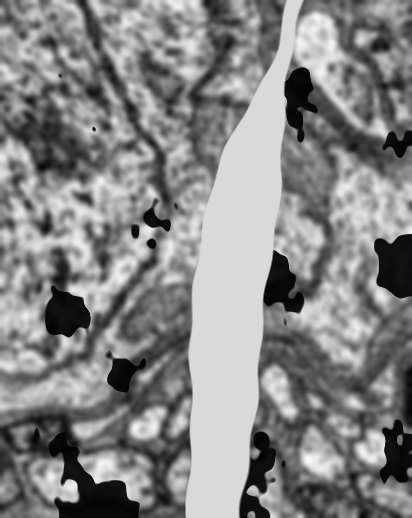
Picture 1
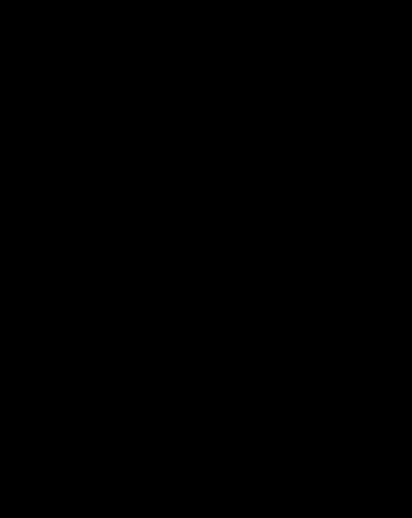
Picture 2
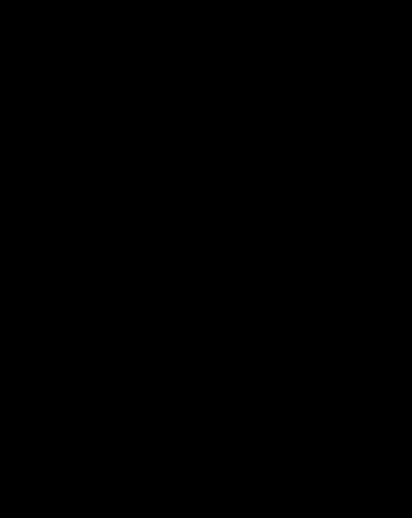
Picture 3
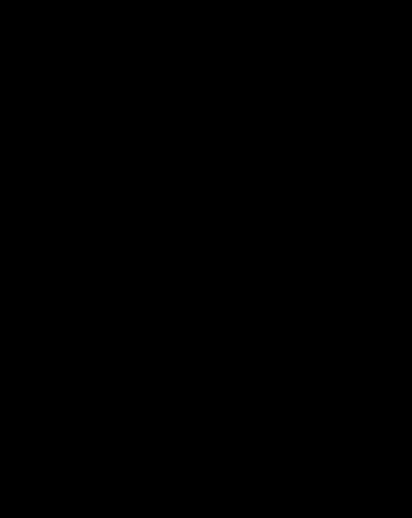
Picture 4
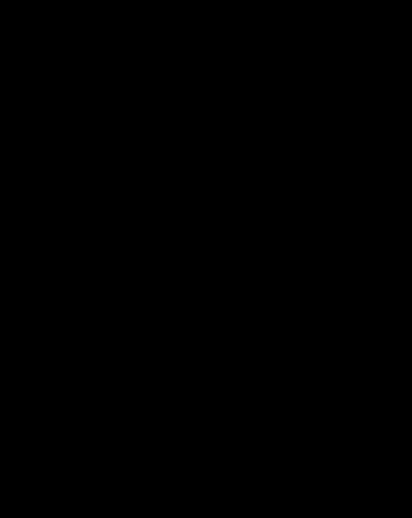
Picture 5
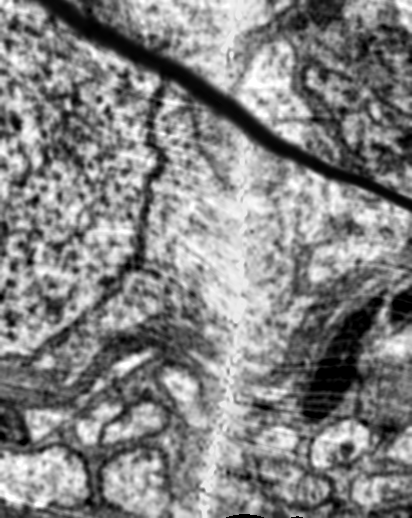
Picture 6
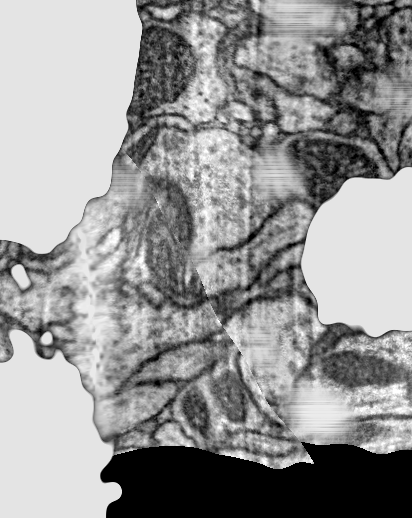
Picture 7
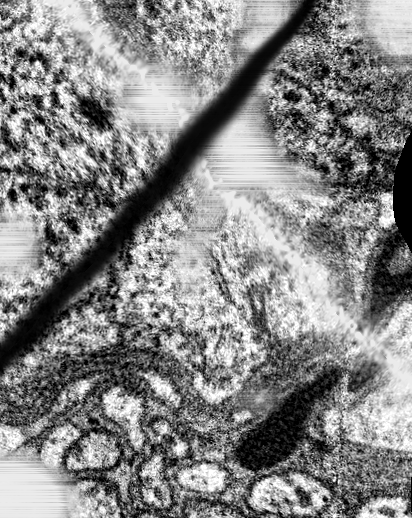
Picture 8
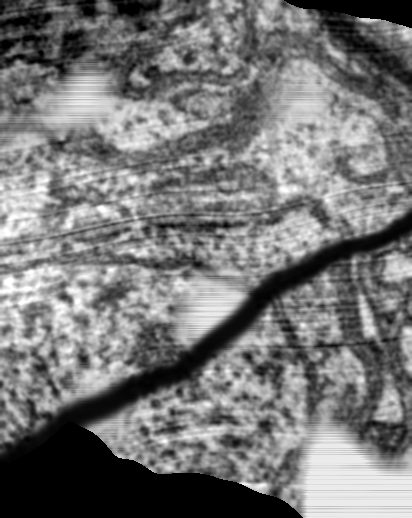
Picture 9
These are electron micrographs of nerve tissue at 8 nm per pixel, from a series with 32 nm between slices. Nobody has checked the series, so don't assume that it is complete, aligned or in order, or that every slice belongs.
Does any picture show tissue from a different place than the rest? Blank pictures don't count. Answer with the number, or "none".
7

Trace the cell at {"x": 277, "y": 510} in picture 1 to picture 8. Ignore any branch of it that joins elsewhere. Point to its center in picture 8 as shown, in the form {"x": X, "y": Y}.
{"x": 93, "y": 507}

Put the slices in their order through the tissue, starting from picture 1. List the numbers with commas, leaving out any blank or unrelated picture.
1, 9, 6, 8

